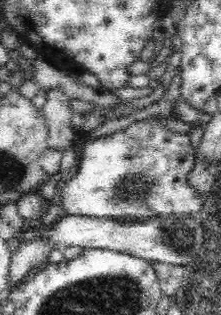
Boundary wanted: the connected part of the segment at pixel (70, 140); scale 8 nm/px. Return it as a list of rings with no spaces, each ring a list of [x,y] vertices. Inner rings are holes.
[[[61,89],[46,90],[46,102],[40,109],[48,125],[47,143],[50,149],[64,153],[69,146],[78,146],[79,137],[71,126],[70,97]]]

